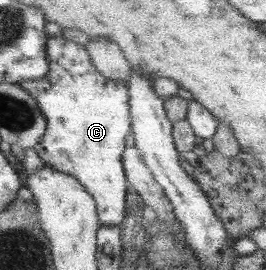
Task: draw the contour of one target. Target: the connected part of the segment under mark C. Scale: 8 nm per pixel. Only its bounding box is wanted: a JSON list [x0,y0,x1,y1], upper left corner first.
[20,33,133,226]

